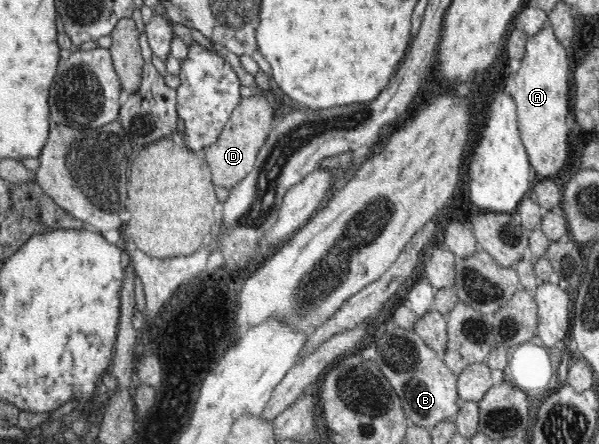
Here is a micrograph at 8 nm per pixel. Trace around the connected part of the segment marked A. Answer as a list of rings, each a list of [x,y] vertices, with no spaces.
[[[545,23],[544,27],[532,38],[527,38],[525,44],[525,56],[520,62],[519,71],[516,75],[511,76],[505,90],[512,96],[512,99],[517,105],[518,129],[524,144],[526,153],[528,154],[529,163],[533,166],[535,175],[541,181],[546,179],[564,178],[564,170],[569,161],[569,142],[567,141],[567,134],[570,131],[570,121],[572,119],[571,104],[571,85],[572,80],[572,66],[574,62],[566,49],[556,39],[554,30]]]

